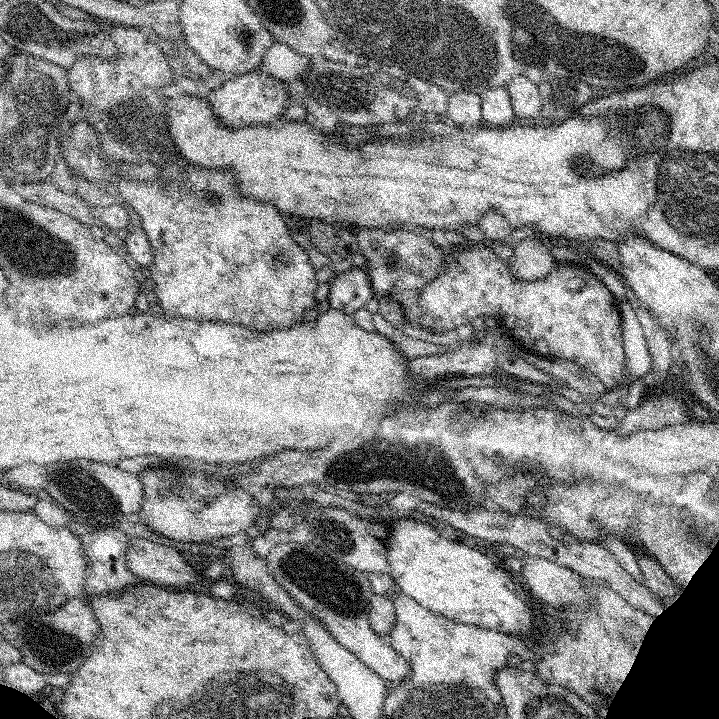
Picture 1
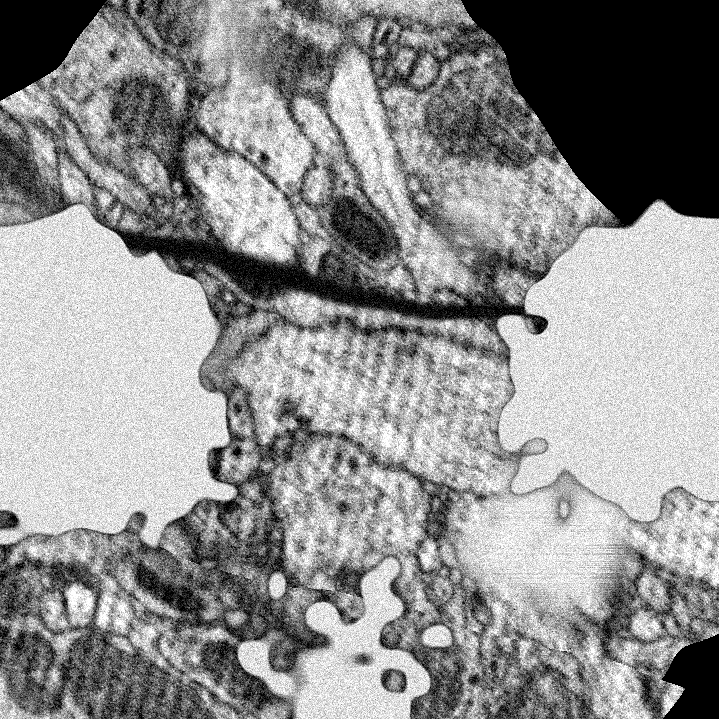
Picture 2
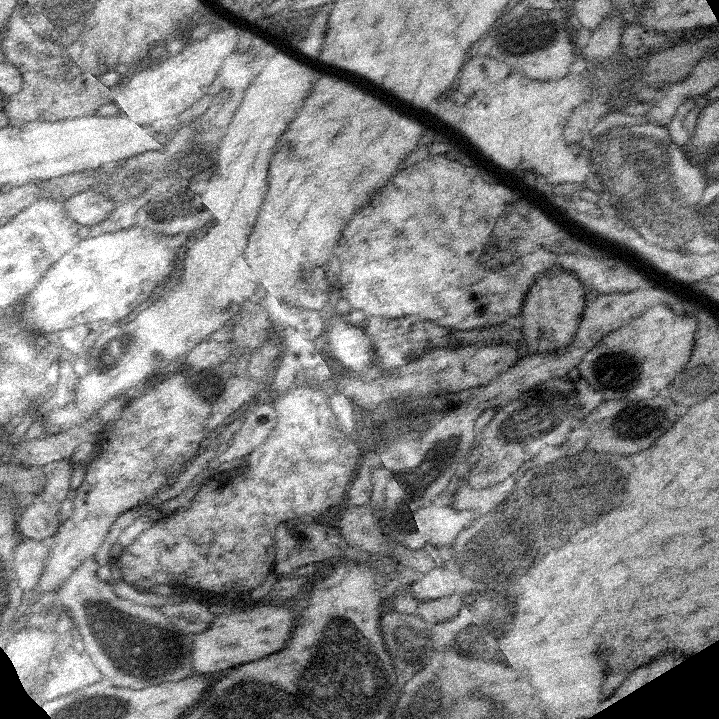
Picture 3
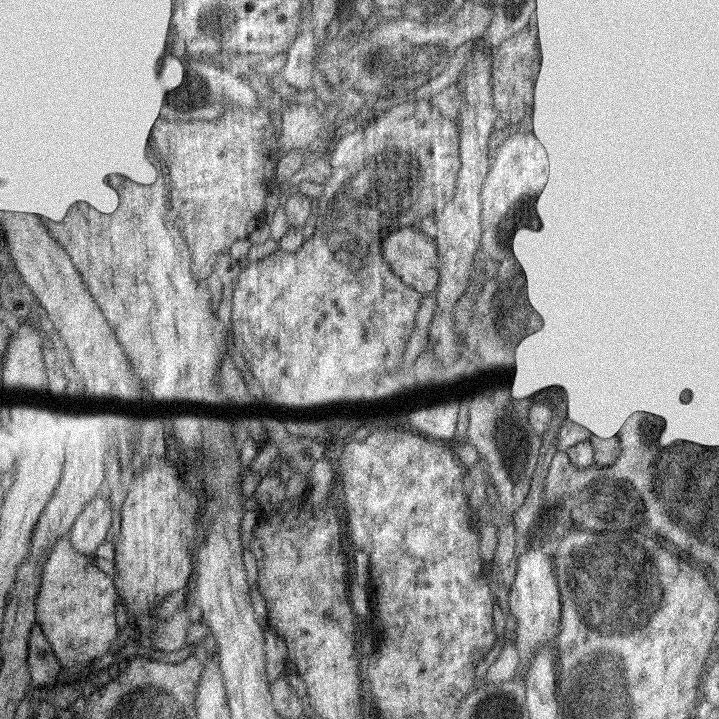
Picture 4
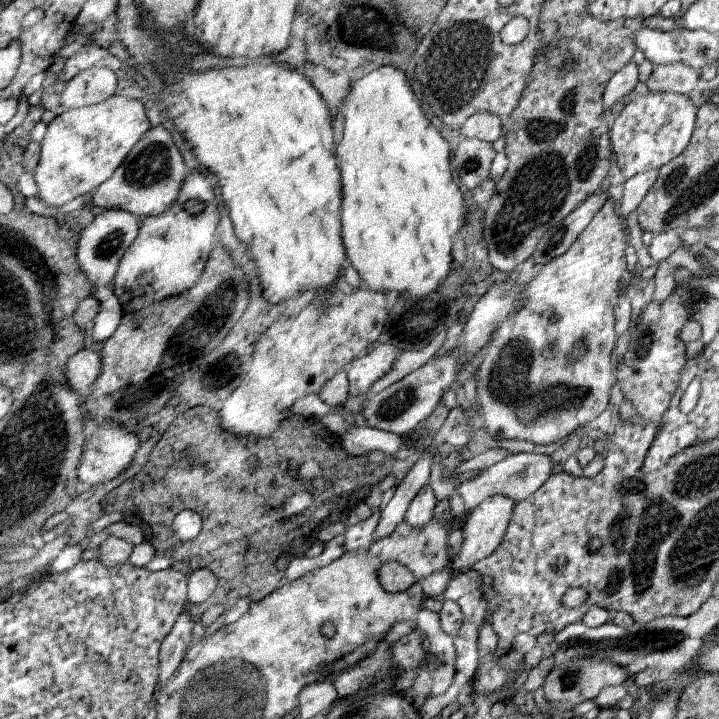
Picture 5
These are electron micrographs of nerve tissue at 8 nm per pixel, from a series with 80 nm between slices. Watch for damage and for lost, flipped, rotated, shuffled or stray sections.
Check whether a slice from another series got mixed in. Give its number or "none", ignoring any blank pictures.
5

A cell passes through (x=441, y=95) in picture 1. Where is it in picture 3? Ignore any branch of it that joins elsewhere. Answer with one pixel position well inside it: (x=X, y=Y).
(x=467, y=499)

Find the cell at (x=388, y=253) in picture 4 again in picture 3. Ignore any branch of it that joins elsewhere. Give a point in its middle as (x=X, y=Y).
(x=553, y=305)

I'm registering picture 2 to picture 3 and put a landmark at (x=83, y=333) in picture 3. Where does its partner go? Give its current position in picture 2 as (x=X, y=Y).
(x=199, y=224)

